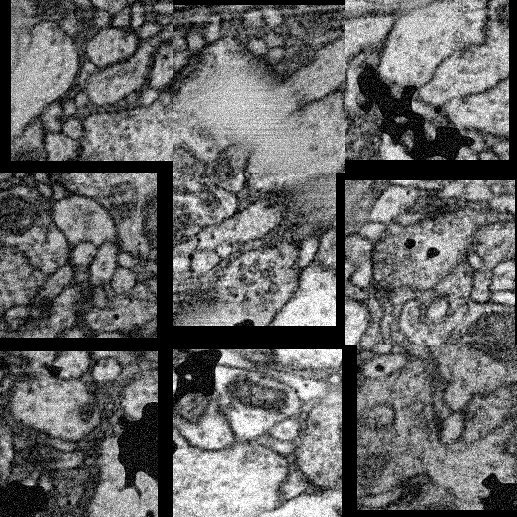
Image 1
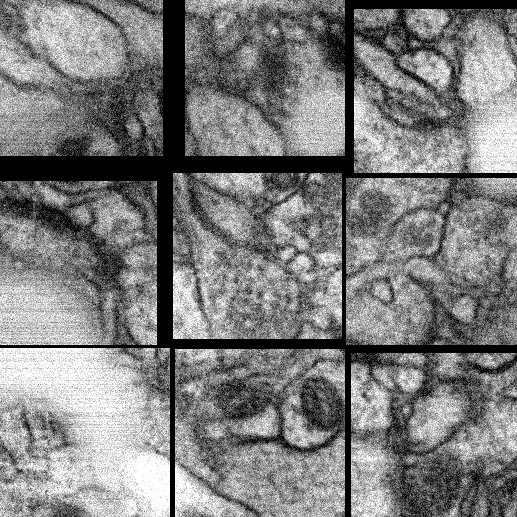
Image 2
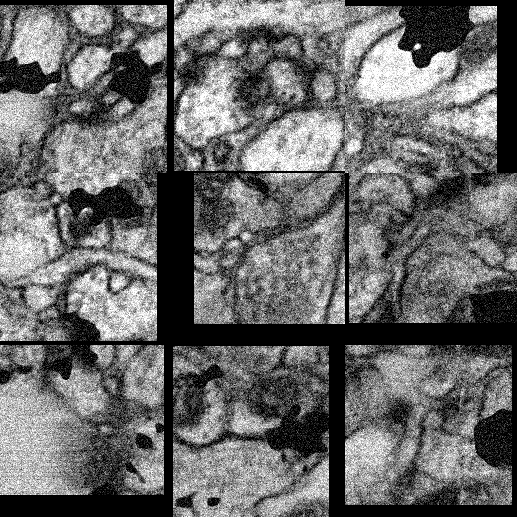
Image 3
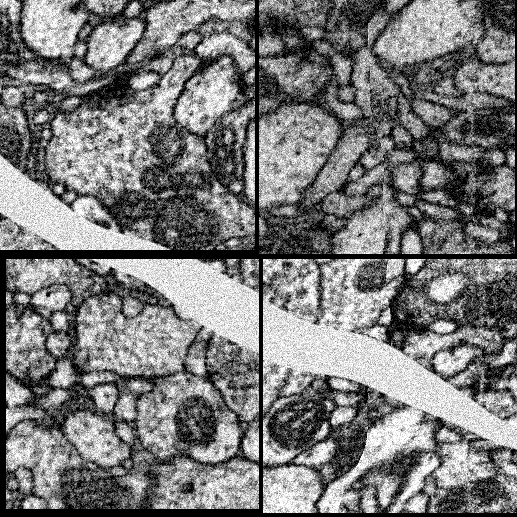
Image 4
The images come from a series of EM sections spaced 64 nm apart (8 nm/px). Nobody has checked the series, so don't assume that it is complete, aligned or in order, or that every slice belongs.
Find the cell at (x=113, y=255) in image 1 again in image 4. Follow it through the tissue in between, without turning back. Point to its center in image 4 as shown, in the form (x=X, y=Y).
(x=156, y=345)

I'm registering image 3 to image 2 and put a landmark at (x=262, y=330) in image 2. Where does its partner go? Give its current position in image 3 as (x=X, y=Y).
(x=272, y=315)

